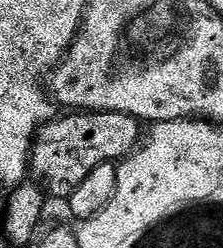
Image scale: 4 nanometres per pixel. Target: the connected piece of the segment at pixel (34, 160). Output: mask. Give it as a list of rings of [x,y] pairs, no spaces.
[[[115,111],[63,115],[66,115],[63,119],[51,119],[34,136],[28,171],[31,176],[35,175],[33,178],[41,184],[51,200],[66,201],[72,193],[76,193],[76,189],[80,189],[80,181],[84,181],[84,177],[88,177],[92,169],[105,163],[117,164],[121,160],[129,159],[139,150],[144,127],[139,120],[133,119],[130,115]]]

